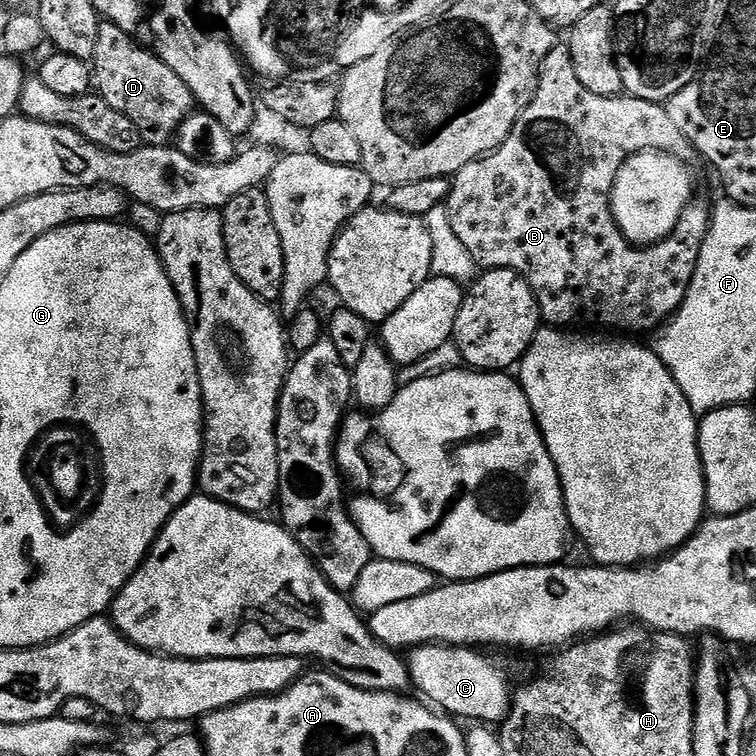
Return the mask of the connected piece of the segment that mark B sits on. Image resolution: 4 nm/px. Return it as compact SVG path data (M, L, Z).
M557 43L540 64L540 81L530 106L526 106L526 110L520 115L518 122L514 122L510 134L502 142L502 146L494 152L489 152L487 156L462 166L462 170L458 170L456 175L451 177L452 189L446 201L450 226L454 226L454 234L458 234L462 246L466 246L466 250L470 250L470 258L474 258L474 262L481 269L509 268L525 280L530 286L530 290L536 295L536 305L540 308L540 318L545 325L567 329L569 326L601 324L604 327L601 329L615 330L620 334L652 331L655 333L665 321L675 316L686 298L686 290L694 278L698 254L702 250L702 242L708 233L712 213L709 205L699 204L699 202L690 203L686 206L678 226L674 226L672 233L659 244L637 246L629 242L616 225L616 219L612 213L612 187L618 170L622 170L625 162L635 152L647 151L669 152L672 156L681 158L687 157L687 152L690 152L688 139L682 134L682 130L678 130L678 126L674 126L667 107L655 100L643 100L637 96L627 94L603 96L586 90L586 86L582 86L582 82L578 82L578 74L574 74L574 62L567 43Z

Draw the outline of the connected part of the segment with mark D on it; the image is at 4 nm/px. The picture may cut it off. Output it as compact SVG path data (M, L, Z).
M101 23L98 42L90 61L95 91L114 110L126 114L138 126L145 145L164 146L175 137L180 123L194 111L190 86L162 62L155 51L135 44L133 33L122 30L117 24Z

